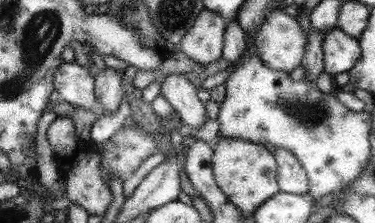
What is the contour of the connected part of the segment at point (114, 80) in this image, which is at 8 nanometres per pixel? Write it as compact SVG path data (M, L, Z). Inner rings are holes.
M104 69L94 75L94 91L102 113L115 112L122 104L124 93L120 75L123 71Z

